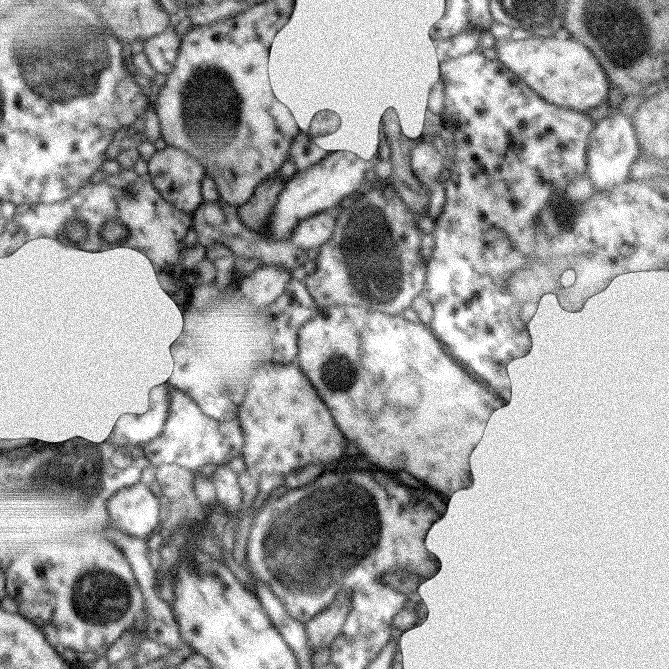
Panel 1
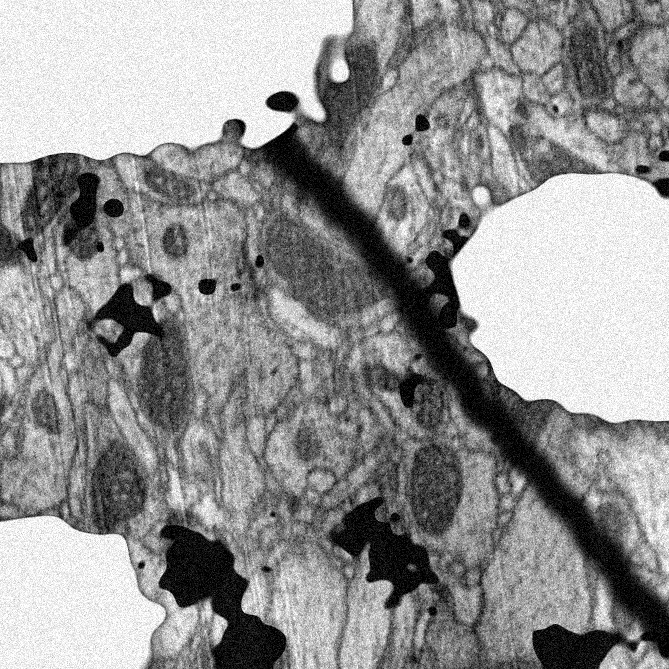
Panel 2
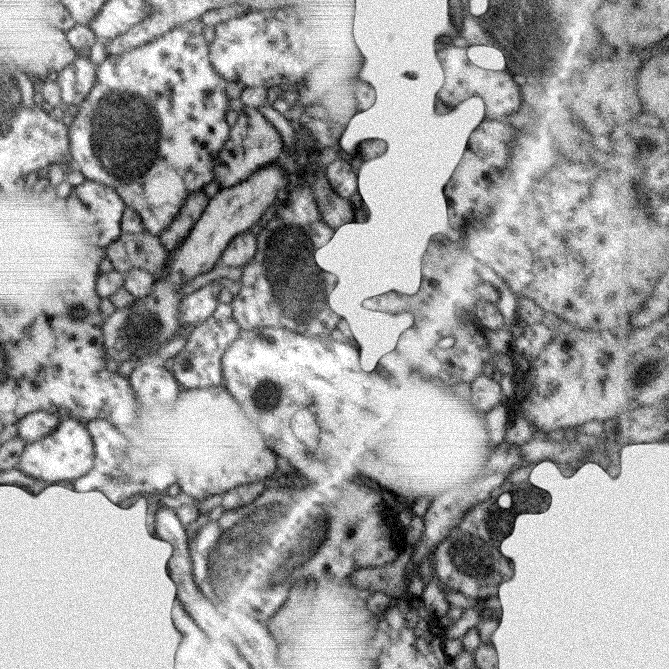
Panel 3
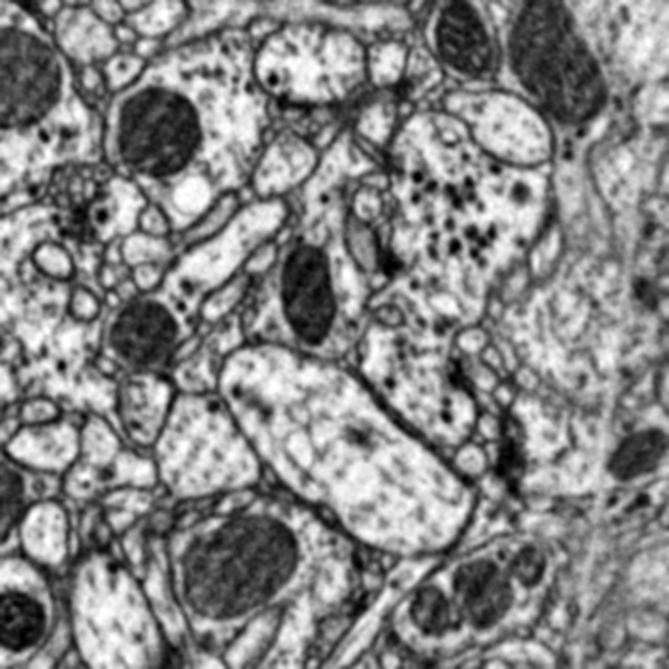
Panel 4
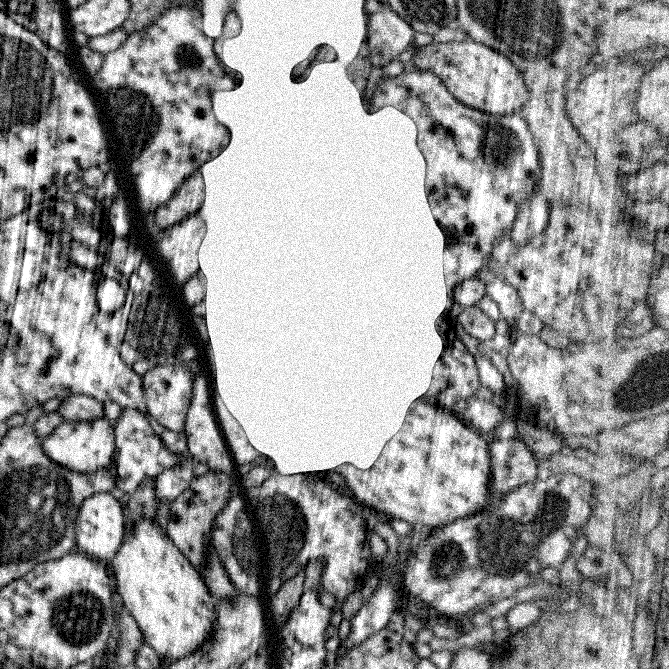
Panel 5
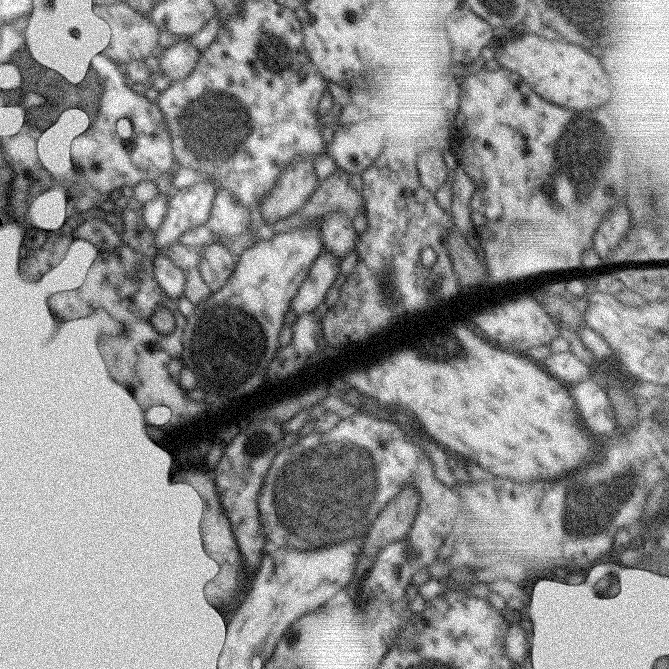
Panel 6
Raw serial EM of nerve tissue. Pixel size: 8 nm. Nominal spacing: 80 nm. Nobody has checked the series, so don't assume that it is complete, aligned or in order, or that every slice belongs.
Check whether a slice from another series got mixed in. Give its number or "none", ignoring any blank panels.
2

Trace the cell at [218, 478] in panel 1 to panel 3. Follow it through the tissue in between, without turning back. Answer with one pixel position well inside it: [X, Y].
[256, 644]

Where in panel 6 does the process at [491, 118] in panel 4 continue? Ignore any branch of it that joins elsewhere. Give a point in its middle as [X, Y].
[560, 72]

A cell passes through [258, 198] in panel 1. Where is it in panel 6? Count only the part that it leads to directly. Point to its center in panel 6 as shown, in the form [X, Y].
[296, 184]

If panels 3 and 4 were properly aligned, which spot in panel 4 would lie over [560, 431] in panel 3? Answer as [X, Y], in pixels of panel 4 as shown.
[534, 501]

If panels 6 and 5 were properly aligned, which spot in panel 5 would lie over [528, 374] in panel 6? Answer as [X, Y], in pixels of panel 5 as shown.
[458, 430]

